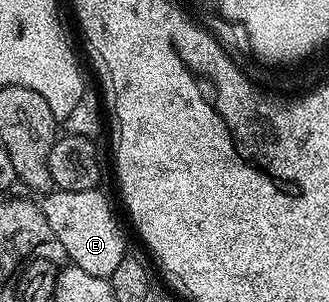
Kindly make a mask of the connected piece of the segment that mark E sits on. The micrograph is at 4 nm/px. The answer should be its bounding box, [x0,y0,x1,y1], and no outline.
[40,188,128,279]

